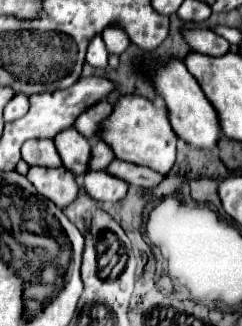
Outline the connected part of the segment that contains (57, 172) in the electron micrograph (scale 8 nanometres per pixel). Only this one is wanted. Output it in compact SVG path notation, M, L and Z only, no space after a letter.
M30 167L26 177L38 189L40 195L54 201L60 209L68 207L80 195L80 185L76 183L74 173L64 167Z

